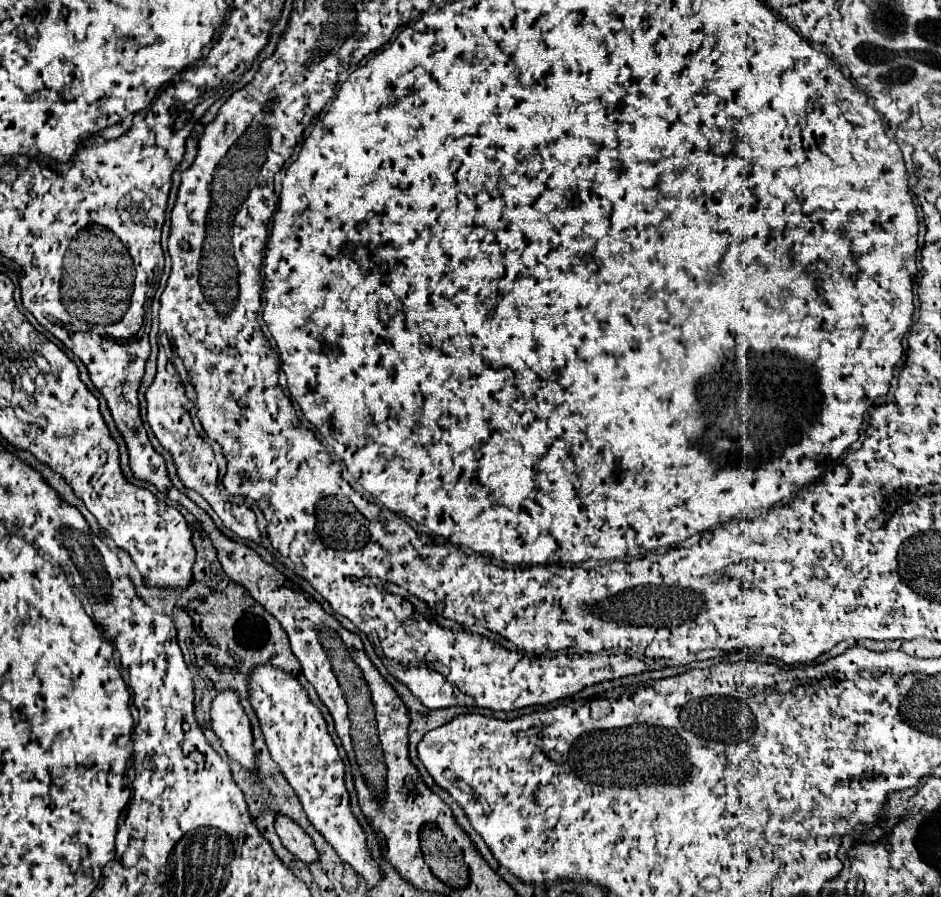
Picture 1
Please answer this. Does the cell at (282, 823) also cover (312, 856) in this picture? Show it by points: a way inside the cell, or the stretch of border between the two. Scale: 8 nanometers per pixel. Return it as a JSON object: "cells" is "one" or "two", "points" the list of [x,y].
{"cells":"one","points":[[299,837]]}

